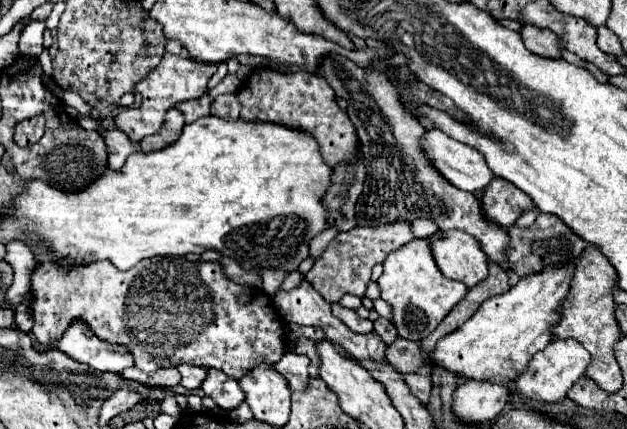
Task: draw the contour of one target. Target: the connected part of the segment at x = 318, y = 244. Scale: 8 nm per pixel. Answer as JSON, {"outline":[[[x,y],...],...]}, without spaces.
{"outline":[[[327,228],[327,232],[323,232],[319,238],[315,238],[311,242],[311,258],[319,260],[319,256],[323,254],[323,250],[327,248],[327,244],[337,236],[337,228]]]}

